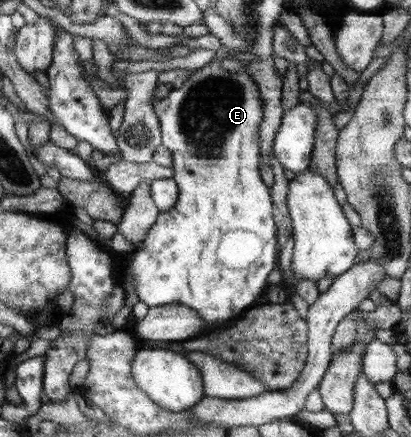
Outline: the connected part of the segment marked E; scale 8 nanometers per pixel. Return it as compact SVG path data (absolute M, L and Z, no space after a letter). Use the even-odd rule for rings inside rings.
M227 56L223 59L215 57L209 64L199 70L190 72L185 87L173 90L163 100L152 98L152 105L155 114L160 120L162 145L166 146L173 155L172 169L174 170L173 180L178 186L178 199L171 210L161 212L154 226L149 228L147 237L140 248L132 252L130 262L130 283L136 290L141 302L149 307L165 306L170 304L182 304L194 308L200 317L207 323L209 331L224 327L239 318L247 309L257 306L261 302L261 296L267 287L267 276L273 273L275 268L275 254L277 254L277 238L275 238L275 220L273 220L273 203L267 184L259 174L259 164L262 161L262 138L260 137L260 125L264 120L264 100L259 98L259 90L250 74L242 67L242 61Z

